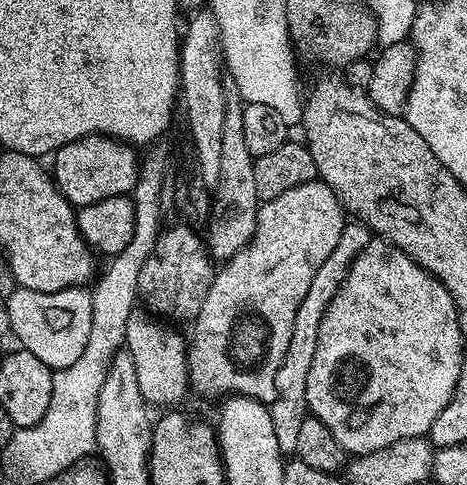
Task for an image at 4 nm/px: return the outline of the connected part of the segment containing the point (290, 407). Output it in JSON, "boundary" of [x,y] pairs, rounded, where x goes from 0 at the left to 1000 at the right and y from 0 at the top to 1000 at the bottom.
{"boundary":[[[775,460],[737,462],[730,493],[722,493],[722,509],[713,509],[704,534],[696,534],[696,542],[687,542],[687,551],[679,551],[679,567],[670,567],[670,584],[662,584],[662,600],[653,600],[653,616],[645,616],[645,633],[636,633],[636,652],[627,656],[627,691],[619,699],[619,724],[610,724],[610,740],[602,740],[602,757],[593,757],[589,819],[576,831],[585,889],[593,895],[593,922],[600,936],[630,936],[645,872],[662,856],[657,841],[662,757],[670,757],[670,732],[679,732],[679,682],[687,674],[687,658],[696,649],[713,608],[722,608],[743,565],[743,553],[797,495],[799,482],[784,464]]]}

